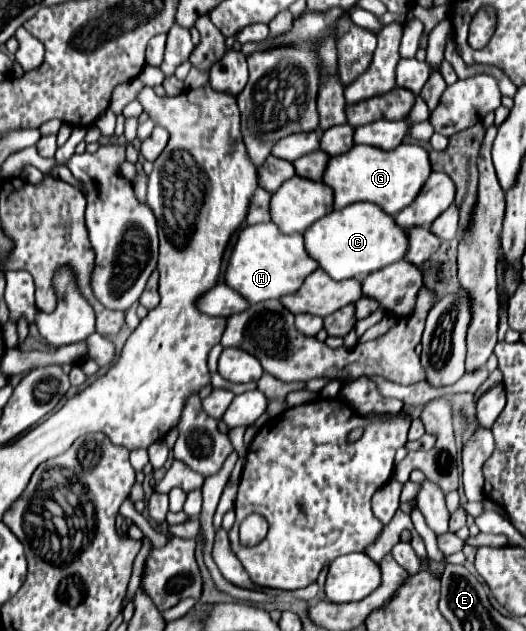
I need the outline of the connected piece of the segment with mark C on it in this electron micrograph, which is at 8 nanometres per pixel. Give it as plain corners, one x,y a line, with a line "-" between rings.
354,202
342,210
330,212
304,232
304,242
306,252
310,252
320,268
324,268
334,280
364,278
378,268
406,258
410,248
408,230
400,228
390,214
370,202

